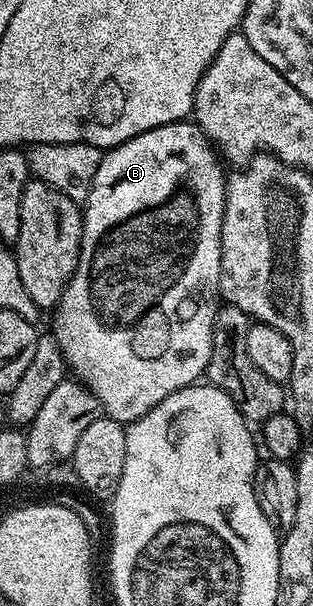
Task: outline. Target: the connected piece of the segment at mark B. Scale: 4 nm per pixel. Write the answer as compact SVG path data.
M190 120L181 122L173 122L172 124L164 124L160 128L152 128L148 132L140 132L140 136L136 136L132 140L128 140L119 146L111 146L102 155L102 163L100 168L96 168L96 176L92 180L92 188L88 192L84 203L84 213L82 215L82 247L78 253L78 263L74 269L74 274L68 280L68 284L62 293L62 299L58 301L54 314L54 331L52 337L58 344L58 350L63 358L66 359L66 365L69 373L73 375L77 381L89 388L92 396L96 396L99 407L112 419L123 424L135 422L140 416L144 416L148 412L152 412L152 408L156 408L156 404L160 404L160 400L168 400L168 396L172 396L172 392L180 392L180 388L195 385L205 375L206 365L212 356L212 336L214 335L214 321L218 315L218 307L220 305L220 287L222 284L222 245L220 244L220 232L222 231L222 220L224 218L224 204L226 203L226 179L227 175L222 174L223 163L220 161L219 155L216 153L213 145L206 138L204 133L197 124Z

